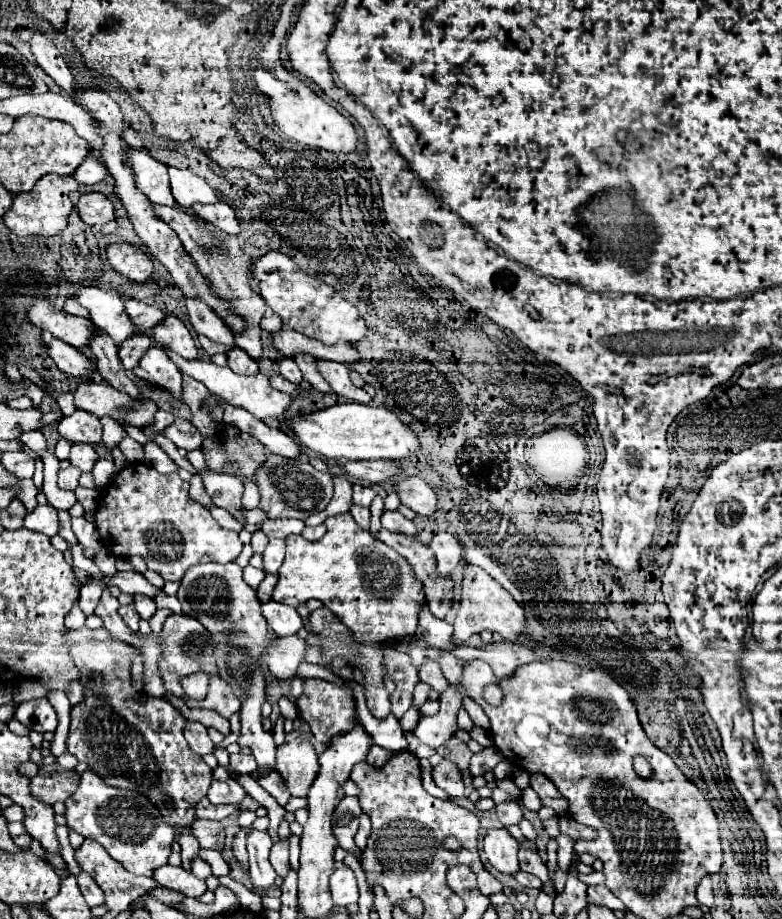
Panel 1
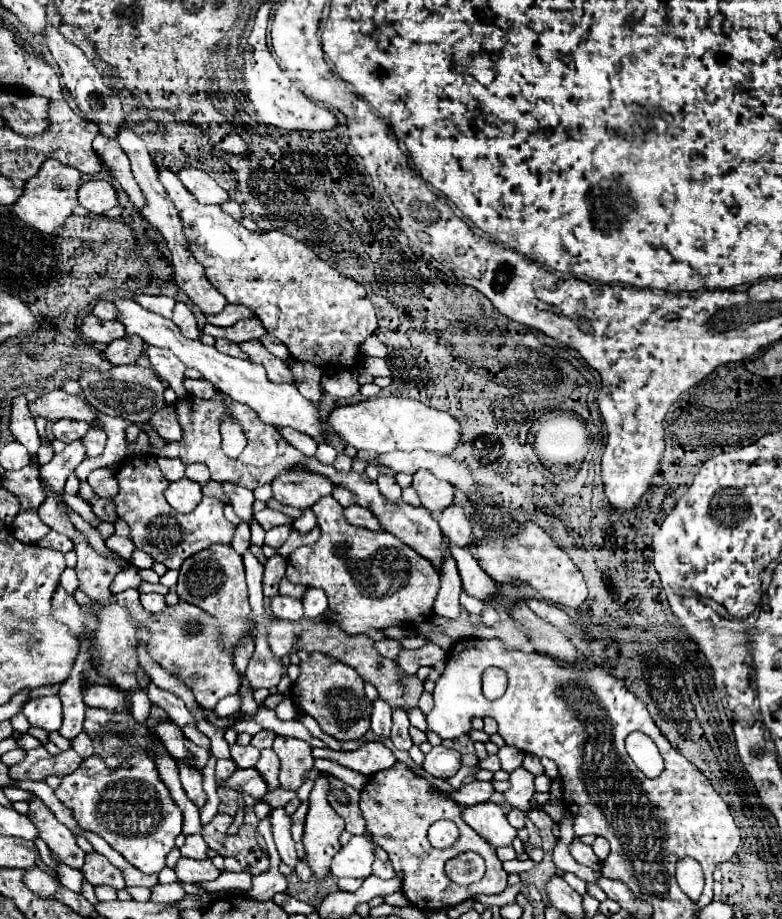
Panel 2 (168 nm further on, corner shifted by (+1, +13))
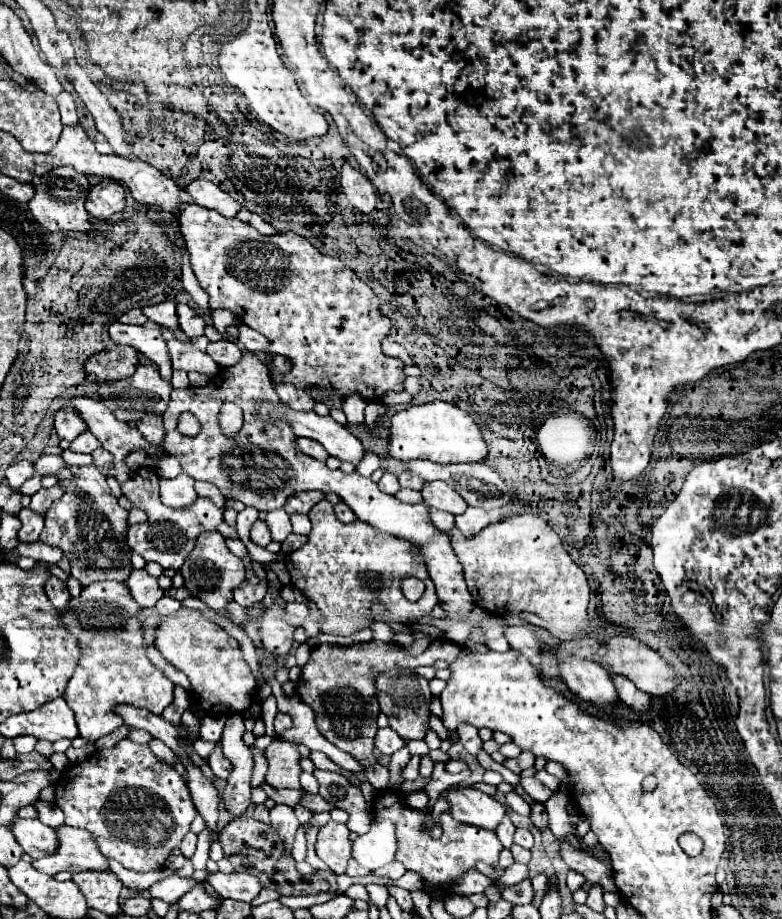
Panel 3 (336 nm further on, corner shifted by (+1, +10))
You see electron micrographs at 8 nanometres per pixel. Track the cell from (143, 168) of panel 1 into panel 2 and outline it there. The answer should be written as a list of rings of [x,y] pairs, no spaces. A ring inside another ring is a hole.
[[[159,168],[159,176],[179,212],[193,258],[205,268],[205,276],[227,298],[229,304],[243,304],[251,308],[261,320],[263,328],[269,334],[277,336],[289,348],[289,354],[295,360],[309,362],[327,375],[334,375],[343,368],[355,368],[361,360],[359,346],[379,328],[377,314],[363,314],[375,308],[359,282],[343,276],[325,260],[321,260],[307,244],[283,234],[281,230],[251,232],[243,224],[235,222],[227,212],[223,212],[221,206],[199,204],[197,200],[193,200],[193,196],[189,196],[189,192],[185,192],[185,186],[171,170]]]

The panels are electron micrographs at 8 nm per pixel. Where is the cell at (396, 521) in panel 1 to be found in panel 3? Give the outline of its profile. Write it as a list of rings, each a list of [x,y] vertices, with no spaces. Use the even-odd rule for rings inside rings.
[[[385,473],[385,475],[381,477],[381,481],[379,481],[379,489],[385,491],[385,493],[389,493],[389,495],[395,495],[395,493],[399,491],[399,481],[397,481],[397,477],[395,477],[393,473]]]

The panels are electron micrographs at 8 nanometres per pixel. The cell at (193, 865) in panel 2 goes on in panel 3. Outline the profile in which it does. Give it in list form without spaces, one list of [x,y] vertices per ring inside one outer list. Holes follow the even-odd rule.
[[[221,871],[207,873],[205,883],[209,883],[215,891],[219,891],[221,897],[245,901],[245,903],[251,903],[261,891],[259,879],[255,879],[255,875],[249,873],[229,873],[229,875]]]

